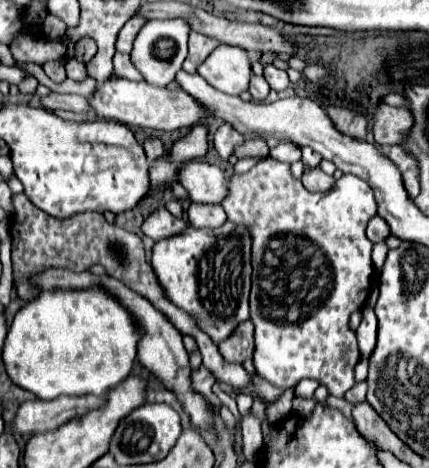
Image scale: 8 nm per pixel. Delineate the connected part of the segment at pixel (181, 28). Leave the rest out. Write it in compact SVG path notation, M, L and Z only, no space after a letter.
M151 19L141 27L133 43L131 61L143 73L149 85L165 87L175 79L175 73L181 69L187 57L189 33L191 33L191 25L185 19Z

